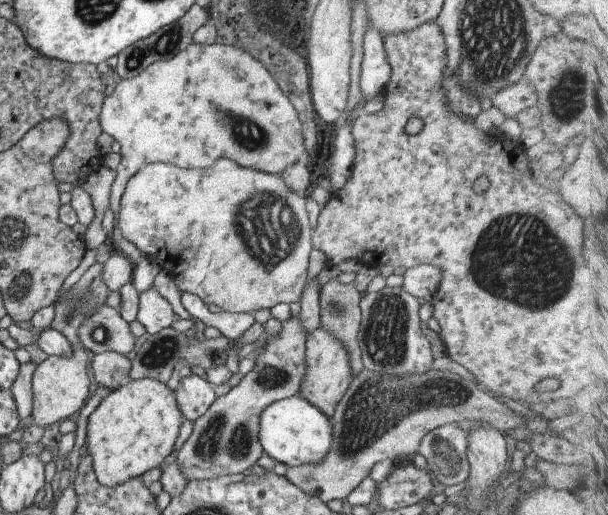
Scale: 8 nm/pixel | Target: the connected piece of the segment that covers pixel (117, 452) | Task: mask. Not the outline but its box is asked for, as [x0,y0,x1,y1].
[79,378,184,488]

